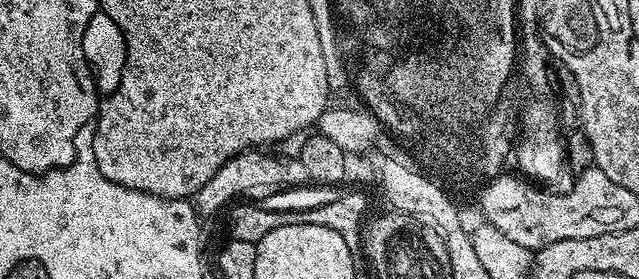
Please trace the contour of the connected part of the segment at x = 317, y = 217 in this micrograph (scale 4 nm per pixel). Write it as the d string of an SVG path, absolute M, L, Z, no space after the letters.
M350 191L331 203L322 203L319 207L306 207L303 211L273 211L270 207L257 207L254 201L238 201L229 208L230 211L230 239L259 243L264 233L272 233L272 229L280 229L280 225L324 225L328 229L336 229L340 237L348 244L348 253L355 257L364 251L364 218L366 199L358 191Z

